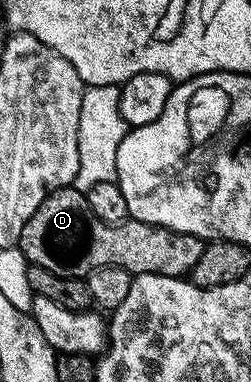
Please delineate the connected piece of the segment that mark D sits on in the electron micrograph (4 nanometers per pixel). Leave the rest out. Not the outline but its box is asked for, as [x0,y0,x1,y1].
[18,185,207,279]

